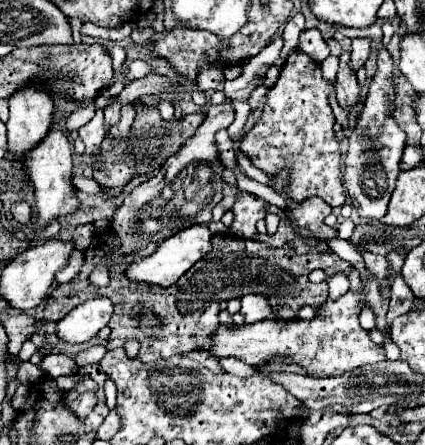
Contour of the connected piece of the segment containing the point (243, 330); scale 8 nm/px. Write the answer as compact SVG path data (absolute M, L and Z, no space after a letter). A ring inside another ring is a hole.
M365 286L359 292L347 290L337 300L327 298L317 308L313 320L281 320L281 318L267 318L257 324L245 324L227 330L219 326L217 334L213 336L213 348L209 350L213 356L235 356L241 358L249 366L259 366L273 358L291 358L293 364L305 368L305 376L311 378L327 378L327 376L341 376L353 368L375 364L385 360L383 346L375 344L369 338L369 332L359 324L359 312L363 310L365 300Z

